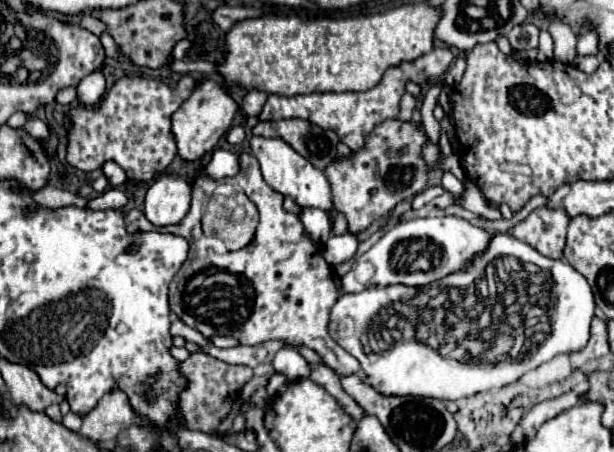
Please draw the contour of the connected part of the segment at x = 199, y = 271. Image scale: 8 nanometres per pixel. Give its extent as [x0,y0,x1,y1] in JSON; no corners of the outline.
[170,153,360,377]

